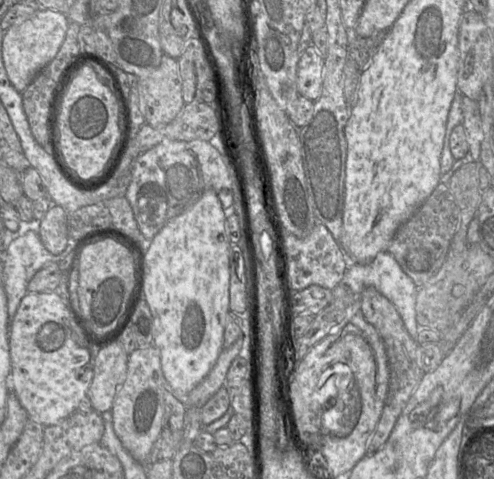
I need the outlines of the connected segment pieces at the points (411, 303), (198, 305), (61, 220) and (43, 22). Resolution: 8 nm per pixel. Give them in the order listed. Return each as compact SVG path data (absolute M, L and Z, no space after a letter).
M382 251L368 263L349 264L340 284L357 295L360 295L366 287L375 288L395 306L409 335L417 339L419 326L416 321L415 302L418 288L390 253Z
M206 190L186 211L170 220L142 254L142 291L153 324L153 346L160 355L168 387L178 399L186 396L206 377L223 348L229 312L229 254L231 243L225 231L225 212L213 190Z
M51 206L41 219L39 238L48 252L60 254L68 245L67 213L58 206Z
M40 9L33 16L15 23L4 32L3 63L11 84L19 93L54 59L63 43L69 22L66 14Z

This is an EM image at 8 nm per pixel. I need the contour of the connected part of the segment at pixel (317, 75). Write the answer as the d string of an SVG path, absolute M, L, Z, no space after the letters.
M310 45L300 56L297 68L297 90L305 98L315 102L321 94L324 59Z

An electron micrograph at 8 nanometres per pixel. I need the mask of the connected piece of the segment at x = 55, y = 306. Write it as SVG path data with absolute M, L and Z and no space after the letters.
M56 292L27 293L21 300L16 314L11 321L9 330L9 348L11 360L10 391L18 398L22 407L28 414L28 419L41 424L43 427L58 424L77 411L81 400L87 395L94 374L94 360L97 348L90 346L85 340L80 328L64 305L63 299Z

